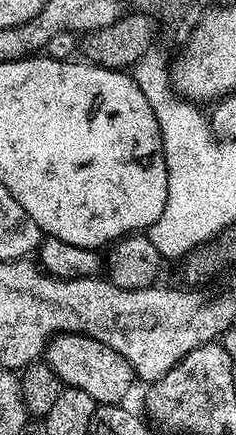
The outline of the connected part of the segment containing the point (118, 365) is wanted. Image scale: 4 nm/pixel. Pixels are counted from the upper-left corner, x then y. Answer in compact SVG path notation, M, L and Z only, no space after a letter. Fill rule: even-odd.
M54 334L46 346L43 362L53 370L55 376L71 388L83 388L87 396L97 403L124 403L129 389L135 383L135 375L131 364L119 352L115 352L107 344L99 344L99 340L88 338L85 334Z

